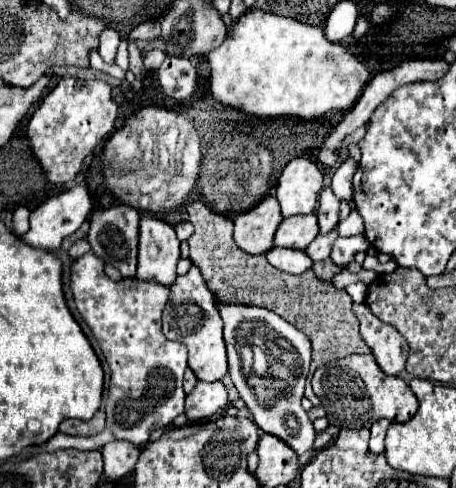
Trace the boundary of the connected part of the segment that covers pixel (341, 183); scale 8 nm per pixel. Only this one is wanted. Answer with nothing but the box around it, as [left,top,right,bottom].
[331,158,357,200]

